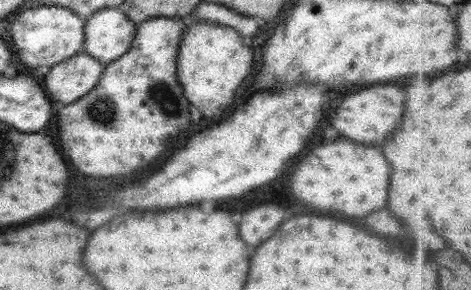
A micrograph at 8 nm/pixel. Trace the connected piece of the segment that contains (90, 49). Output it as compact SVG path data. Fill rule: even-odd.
M117 8L99 9L85 22L81 51L106 65L129 50L135 31Z

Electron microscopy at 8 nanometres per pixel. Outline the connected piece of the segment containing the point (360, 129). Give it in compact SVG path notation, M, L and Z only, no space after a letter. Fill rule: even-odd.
M371 86L367 90L361 90L357 94L345 96L337 110L329 118L329 126L335 128L335 132L341 138L359 142L359 144L375 144L383 142L383 136L391 134L391 128L395 128L401 122L403 114L403 92L395 86Z

